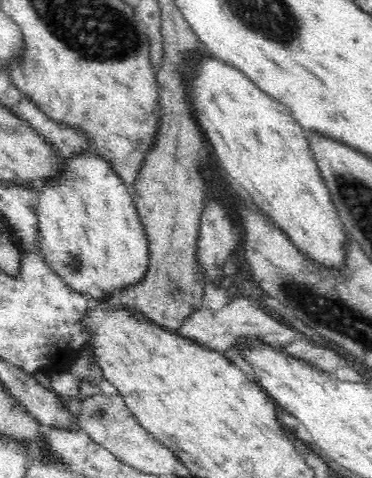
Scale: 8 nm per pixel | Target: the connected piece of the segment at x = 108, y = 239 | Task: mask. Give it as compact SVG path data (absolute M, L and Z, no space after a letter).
M87 151L85 157L70 157L63 162L61 173L59 177L53 181L44 183L39 188L40 196L38 196L38 206L36 208L36 215L38 215L38 239L40 239L40 251L44 255L44 261L48 263L48 267L52 268L52 271L56 272L64 283L72 287L72 290L82 293L84 296L92 296L97 301L103 301L106 297L112 298L116 294L116 290L120 288L130 286L132 283L139 283L147 273L149 265L149 244L144 227L140 217L138 216L137 206L134 203L133 196L128 194L128 190L124 181L120 179L120 175L114 171L112 163L102 159L100 155Z

